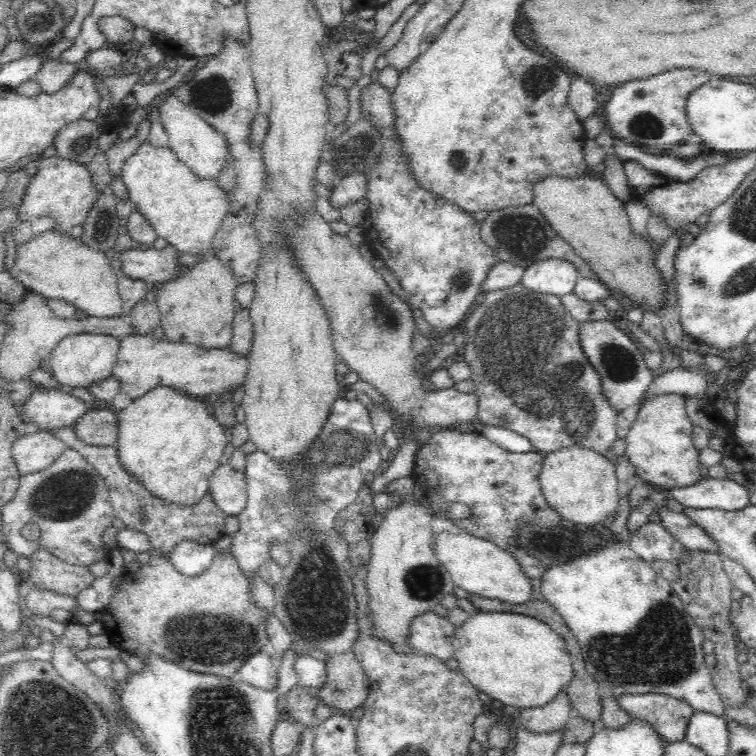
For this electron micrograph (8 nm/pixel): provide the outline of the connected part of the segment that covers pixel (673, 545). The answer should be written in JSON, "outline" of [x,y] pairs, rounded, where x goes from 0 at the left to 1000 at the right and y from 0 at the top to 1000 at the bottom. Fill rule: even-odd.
{"outline":[[[854,690],[841,704],[833,705],[833,724],[847,738],[861,741],[882,741],[894,745],[903,739],[907,725],[893,712],[888,712],[881,700],[870,690]]]}

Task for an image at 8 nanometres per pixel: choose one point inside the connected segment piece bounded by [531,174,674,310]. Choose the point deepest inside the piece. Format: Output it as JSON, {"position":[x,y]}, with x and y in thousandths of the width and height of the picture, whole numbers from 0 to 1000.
{"position":[771,279]}

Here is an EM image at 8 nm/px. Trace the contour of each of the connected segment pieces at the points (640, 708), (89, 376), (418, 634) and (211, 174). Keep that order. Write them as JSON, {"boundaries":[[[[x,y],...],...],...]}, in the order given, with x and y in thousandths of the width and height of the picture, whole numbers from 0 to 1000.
{"boundaries":[[[[819,918],[812,922],[828,944],[860,958],[864,967],[881,983],[906,976],[910,954],[919,942],[903,926],[878,918]]],[[[110,439],[90,444],[79,451],[69,466],[63,485],[82,512],[116,513],[119,508],[130,507],[147,497],[155,479],[160,451],[143,440]]],[[[563,808],[545,820],[538,849],[548,862],[569,866],[587,876],[601,869],[598,847],[602,829],[593,817],[582,817],[571,808]]],[[[221,123],[209,144],[213,148],[212,163],[222,177],[224,196],[233,209],[246,217],[265,238],[287,241],[294,222],[302,216],[302,206],[304,208],[299,180],[249,146],[229,124]]]]}

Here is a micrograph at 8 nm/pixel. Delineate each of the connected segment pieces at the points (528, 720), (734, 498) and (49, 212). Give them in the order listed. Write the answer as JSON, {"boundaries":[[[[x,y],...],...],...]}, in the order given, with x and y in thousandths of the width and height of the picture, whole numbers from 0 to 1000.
{"boundaries":[[[[741,915],[733,926],[701,937],[689,937],[685,958],[698,964],[704,971],[722,971],[745,966],[749,954],[759,946],[753,921]]],[[[931,631],[921,640],[889,646],[885,651],[899,667],[915,672],[976,676],[993,668],[989,664],[989,648],[963,632]]],[[[71,205],[53,212],[50,228],[41,233],[28,269],[22,271],[22,291],[37,294],[60,286],[73,291],[67,299],[69,307],[87,310],[98,299],[107,299],[127,261],[115,221],[97,212],[74,209]]]]}

